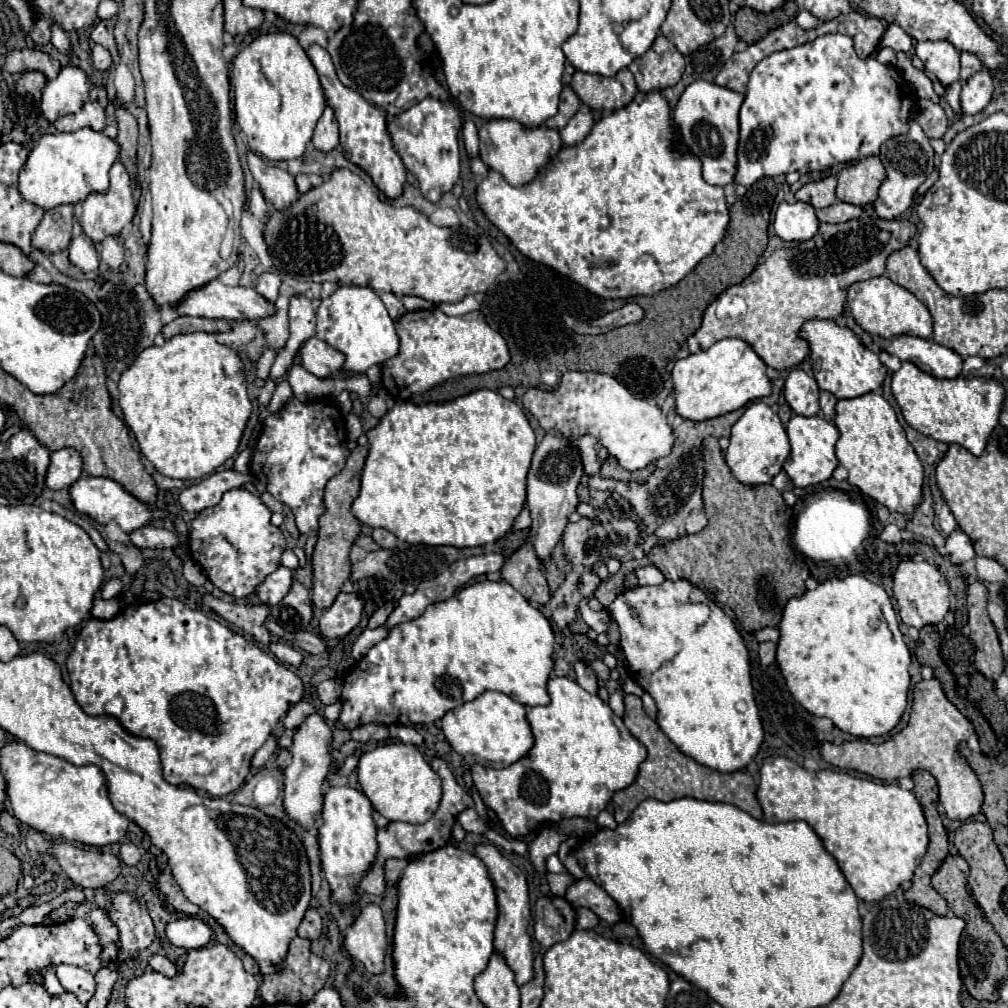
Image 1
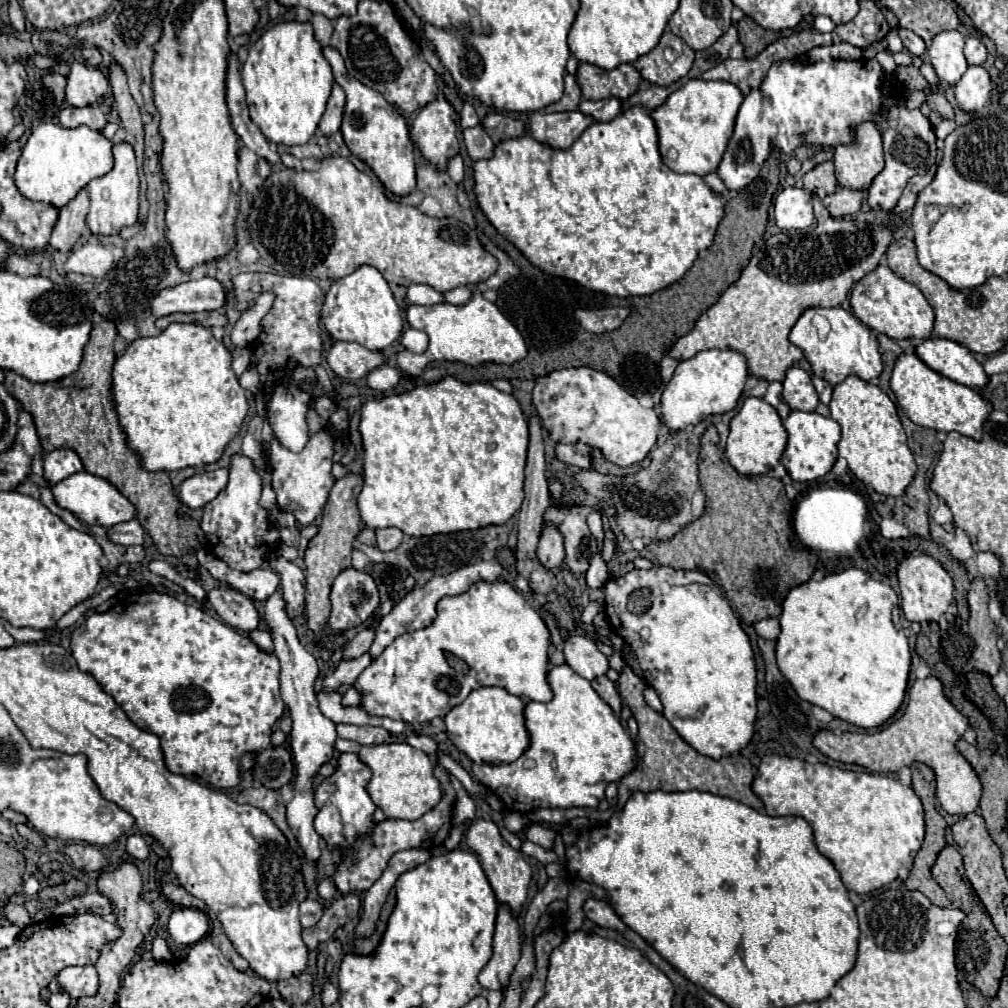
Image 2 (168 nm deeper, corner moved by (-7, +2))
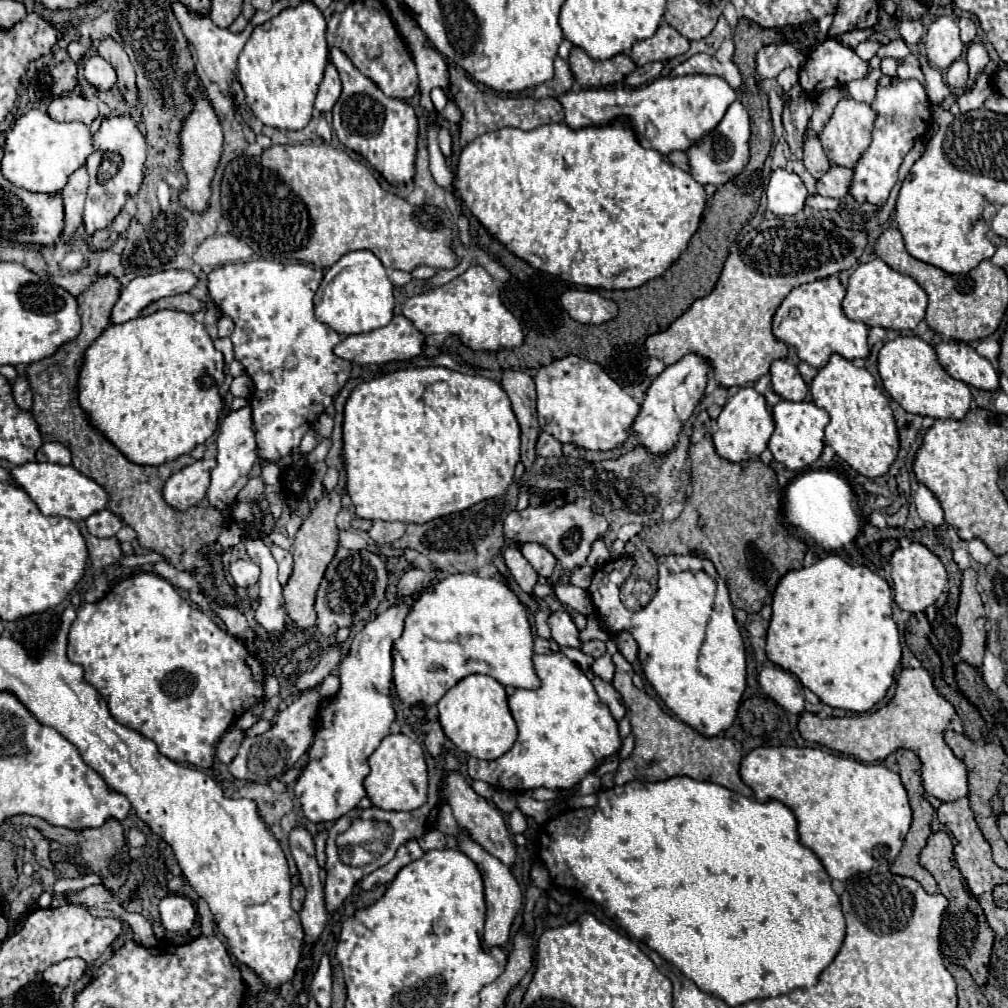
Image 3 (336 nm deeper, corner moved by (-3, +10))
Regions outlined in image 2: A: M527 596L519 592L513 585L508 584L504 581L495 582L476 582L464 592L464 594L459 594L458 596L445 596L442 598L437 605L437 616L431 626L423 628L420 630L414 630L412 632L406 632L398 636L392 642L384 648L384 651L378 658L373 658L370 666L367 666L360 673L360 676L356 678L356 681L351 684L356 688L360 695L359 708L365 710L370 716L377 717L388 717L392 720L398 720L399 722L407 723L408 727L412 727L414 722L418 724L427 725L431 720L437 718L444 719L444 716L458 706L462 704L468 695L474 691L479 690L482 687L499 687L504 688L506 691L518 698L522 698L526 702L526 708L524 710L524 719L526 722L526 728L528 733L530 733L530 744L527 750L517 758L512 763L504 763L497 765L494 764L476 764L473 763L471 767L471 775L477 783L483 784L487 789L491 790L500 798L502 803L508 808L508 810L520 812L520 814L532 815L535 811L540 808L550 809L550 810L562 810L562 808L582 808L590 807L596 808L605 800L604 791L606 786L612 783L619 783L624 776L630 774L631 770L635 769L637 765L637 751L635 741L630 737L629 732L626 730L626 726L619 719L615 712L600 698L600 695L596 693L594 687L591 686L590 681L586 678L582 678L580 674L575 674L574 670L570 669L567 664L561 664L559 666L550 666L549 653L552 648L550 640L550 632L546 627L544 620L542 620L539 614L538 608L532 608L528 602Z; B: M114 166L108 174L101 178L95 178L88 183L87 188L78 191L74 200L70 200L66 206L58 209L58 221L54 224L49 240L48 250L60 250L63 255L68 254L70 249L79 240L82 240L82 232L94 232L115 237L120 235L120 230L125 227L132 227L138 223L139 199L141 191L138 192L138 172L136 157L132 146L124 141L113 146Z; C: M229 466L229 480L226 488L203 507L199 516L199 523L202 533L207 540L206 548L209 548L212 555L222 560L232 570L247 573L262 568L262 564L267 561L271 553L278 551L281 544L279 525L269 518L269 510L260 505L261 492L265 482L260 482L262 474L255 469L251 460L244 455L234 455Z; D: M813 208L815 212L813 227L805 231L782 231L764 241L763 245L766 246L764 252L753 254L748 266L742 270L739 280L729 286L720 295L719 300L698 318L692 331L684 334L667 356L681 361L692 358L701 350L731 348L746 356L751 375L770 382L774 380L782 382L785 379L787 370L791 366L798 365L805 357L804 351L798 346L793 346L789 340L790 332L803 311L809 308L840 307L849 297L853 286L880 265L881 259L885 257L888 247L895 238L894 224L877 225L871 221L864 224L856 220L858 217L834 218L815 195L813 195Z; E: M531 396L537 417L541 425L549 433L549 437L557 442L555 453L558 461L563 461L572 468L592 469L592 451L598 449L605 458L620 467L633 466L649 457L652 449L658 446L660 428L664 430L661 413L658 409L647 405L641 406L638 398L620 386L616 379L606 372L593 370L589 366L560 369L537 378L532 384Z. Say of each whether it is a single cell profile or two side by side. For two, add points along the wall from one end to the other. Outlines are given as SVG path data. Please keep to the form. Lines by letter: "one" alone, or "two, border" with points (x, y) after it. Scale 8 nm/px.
A: two, border (550, 666), (546, 678), (553, 696), (547, 702), (535, 700), (528, 700), (526, 702)
B: two, border (86, 188), (89, 205), (84, 221), (87, 229)
C: one
D: one
E: two, border (557, 443), (581, 441), (589, 444), (594, 449)

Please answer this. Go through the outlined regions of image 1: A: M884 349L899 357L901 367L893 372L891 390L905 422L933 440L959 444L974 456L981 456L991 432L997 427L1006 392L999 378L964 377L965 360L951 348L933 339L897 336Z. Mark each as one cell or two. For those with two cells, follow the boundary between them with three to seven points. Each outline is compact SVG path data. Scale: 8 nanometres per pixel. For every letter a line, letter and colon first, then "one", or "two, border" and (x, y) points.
A: two, border (902, 361), (912, 361), (922, 371), (939, 378), (952, 378), (962, 375)

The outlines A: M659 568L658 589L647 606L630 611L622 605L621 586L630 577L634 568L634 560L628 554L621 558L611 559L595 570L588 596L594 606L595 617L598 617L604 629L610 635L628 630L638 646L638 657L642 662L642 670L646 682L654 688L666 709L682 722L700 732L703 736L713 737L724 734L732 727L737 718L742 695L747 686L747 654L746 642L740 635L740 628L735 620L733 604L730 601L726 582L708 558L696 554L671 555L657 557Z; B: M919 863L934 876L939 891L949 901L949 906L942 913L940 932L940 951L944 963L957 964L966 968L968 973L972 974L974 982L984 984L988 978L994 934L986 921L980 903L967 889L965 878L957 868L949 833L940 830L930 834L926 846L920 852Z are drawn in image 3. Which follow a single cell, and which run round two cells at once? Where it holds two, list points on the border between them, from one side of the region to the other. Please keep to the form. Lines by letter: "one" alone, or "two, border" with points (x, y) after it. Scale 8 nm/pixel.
A: one
B: one

